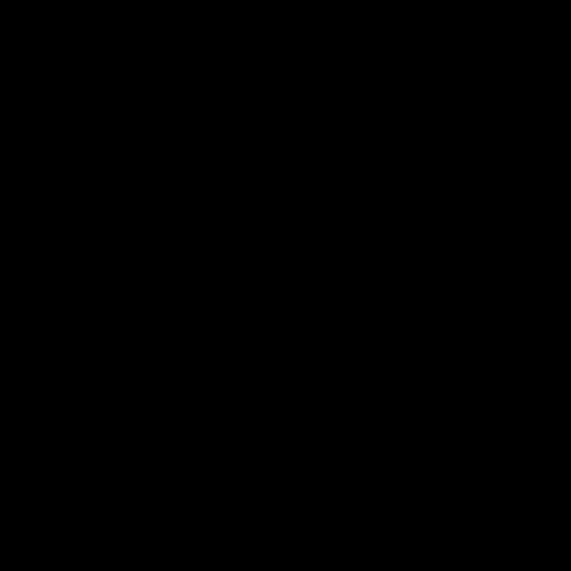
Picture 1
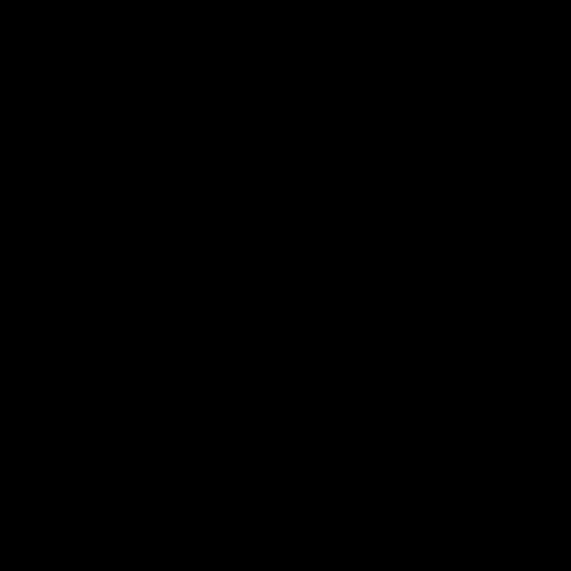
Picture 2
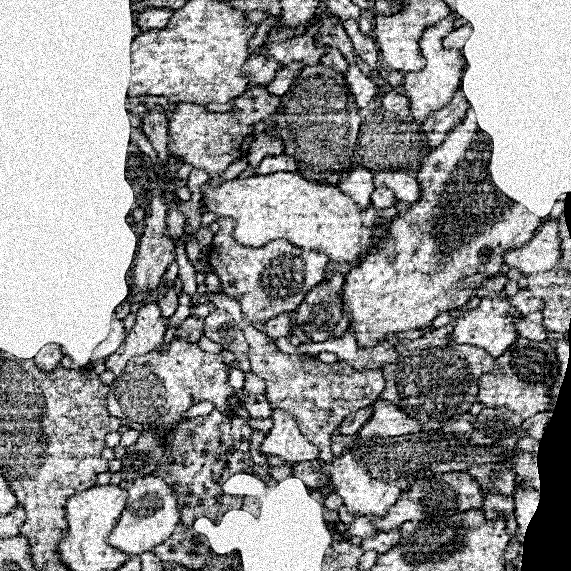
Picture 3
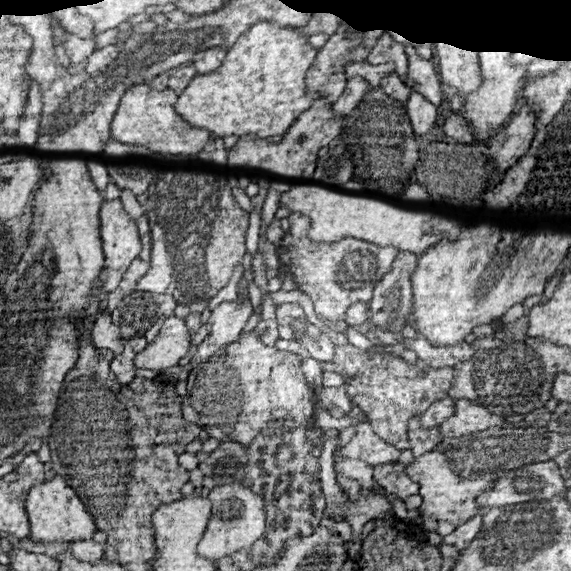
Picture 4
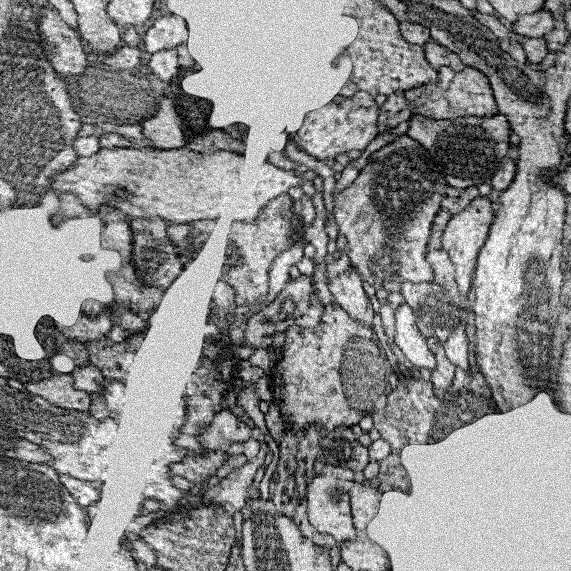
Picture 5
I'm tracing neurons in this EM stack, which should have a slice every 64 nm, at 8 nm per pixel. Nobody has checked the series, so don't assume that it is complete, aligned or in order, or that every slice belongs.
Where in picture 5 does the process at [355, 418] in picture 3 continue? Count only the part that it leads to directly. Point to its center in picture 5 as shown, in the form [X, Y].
[90, 379]

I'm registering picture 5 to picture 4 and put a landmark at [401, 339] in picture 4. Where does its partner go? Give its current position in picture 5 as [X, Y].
[132, 309]

